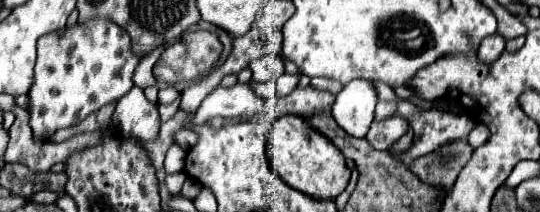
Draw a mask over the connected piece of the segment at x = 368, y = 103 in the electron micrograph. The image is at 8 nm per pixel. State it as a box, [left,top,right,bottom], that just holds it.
[332,79,378,137]

